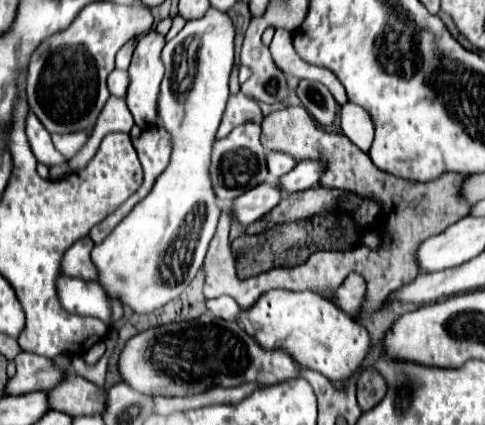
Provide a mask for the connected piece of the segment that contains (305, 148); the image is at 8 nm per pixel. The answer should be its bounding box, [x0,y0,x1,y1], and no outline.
[203,106,469,318]

